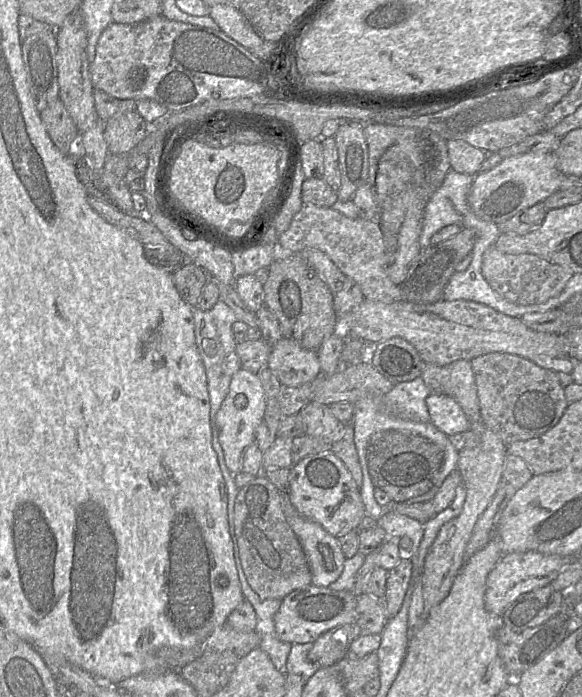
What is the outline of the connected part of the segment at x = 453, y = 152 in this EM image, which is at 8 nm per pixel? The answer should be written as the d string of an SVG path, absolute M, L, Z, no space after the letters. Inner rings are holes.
M463 140L447 141L451 169L461 174L474 175L486 159L486 152Z

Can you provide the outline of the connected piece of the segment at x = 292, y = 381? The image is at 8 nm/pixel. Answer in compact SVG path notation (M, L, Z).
M282 337L271 349L268 367L283 386L301 386L313 381L321 373L318 352L301 347L295 340Z

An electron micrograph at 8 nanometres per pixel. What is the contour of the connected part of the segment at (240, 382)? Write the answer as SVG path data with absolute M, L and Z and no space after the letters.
M241 368L232 377L229 391L216 416L219 443L224 452L224 459L231 472L237 474L242 465L245 449L255 442L255 431L266 409L266 397L262 383L257 374Z

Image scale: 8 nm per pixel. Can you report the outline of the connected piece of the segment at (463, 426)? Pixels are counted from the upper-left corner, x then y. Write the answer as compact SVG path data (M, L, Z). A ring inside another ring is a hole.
M431 393L426 399L431 423L447 436L467 432L471 421L459 403L443 393Z

